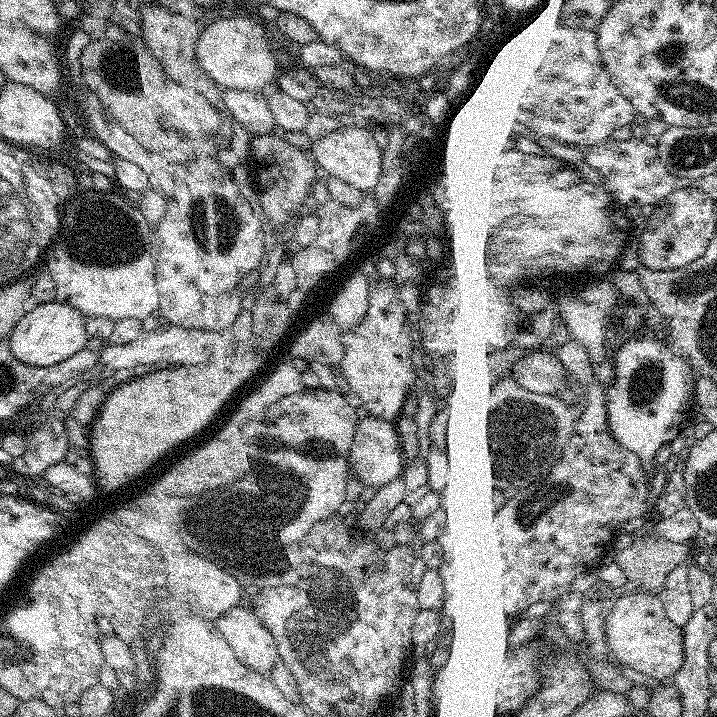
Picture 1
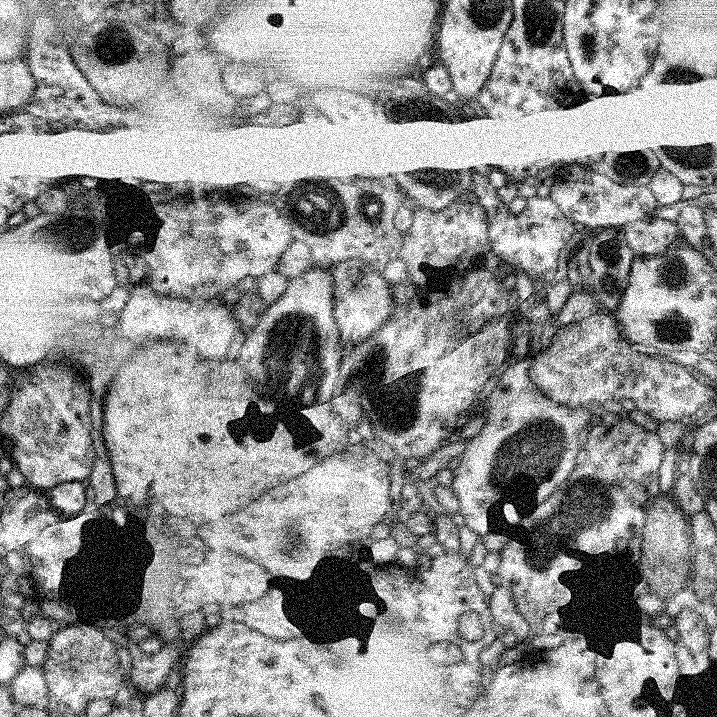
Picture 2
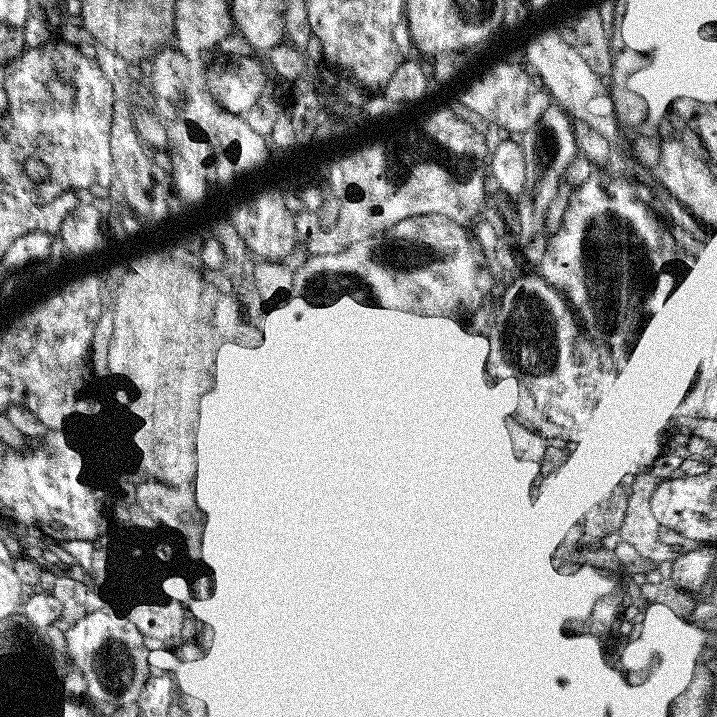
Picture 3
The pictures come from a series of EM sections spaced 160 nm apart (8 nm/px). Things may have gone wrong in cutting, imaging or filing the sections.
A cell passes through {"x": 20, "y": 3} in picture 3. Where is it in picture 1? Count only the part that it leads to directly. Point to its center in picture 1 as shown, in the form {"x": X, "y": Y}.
{"x": 24, "y": 116}

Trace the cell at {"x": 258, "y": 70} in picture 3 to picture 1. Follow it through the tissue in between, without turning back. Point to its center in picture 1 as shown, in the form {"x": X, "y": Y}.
{"x": 254, "y": 111}

